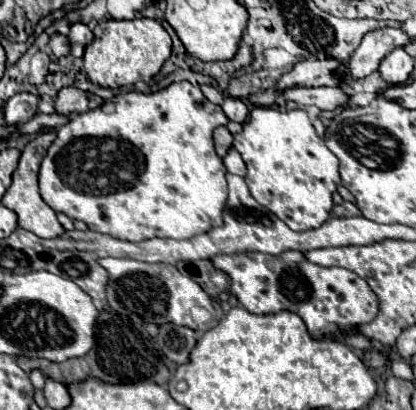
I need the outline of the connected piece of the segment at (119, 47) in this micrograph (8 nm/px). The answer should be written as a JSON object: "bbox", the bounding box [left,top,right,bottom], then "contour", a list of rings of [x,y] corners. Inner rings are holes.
{"bbox":[84,18,172,88],"contour":[[[136,18],[136,20],[104,20],[96,22],[94,42],[86,46],[84,52],[84,72],[92,84],[102,88],[122,88],[128,84],[136,84],[138,80],[148,82],[156,76],[162,64],[168,60],[172,50],[170,34],[164,26],[150,18]]]}

